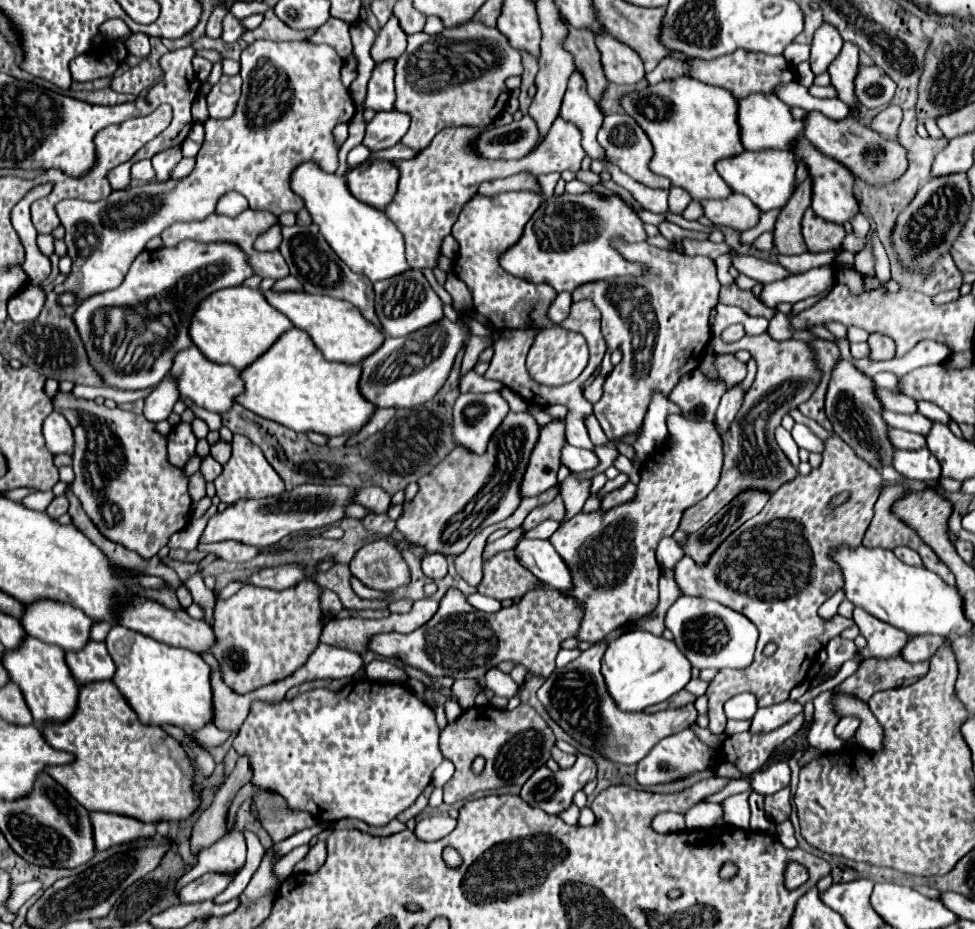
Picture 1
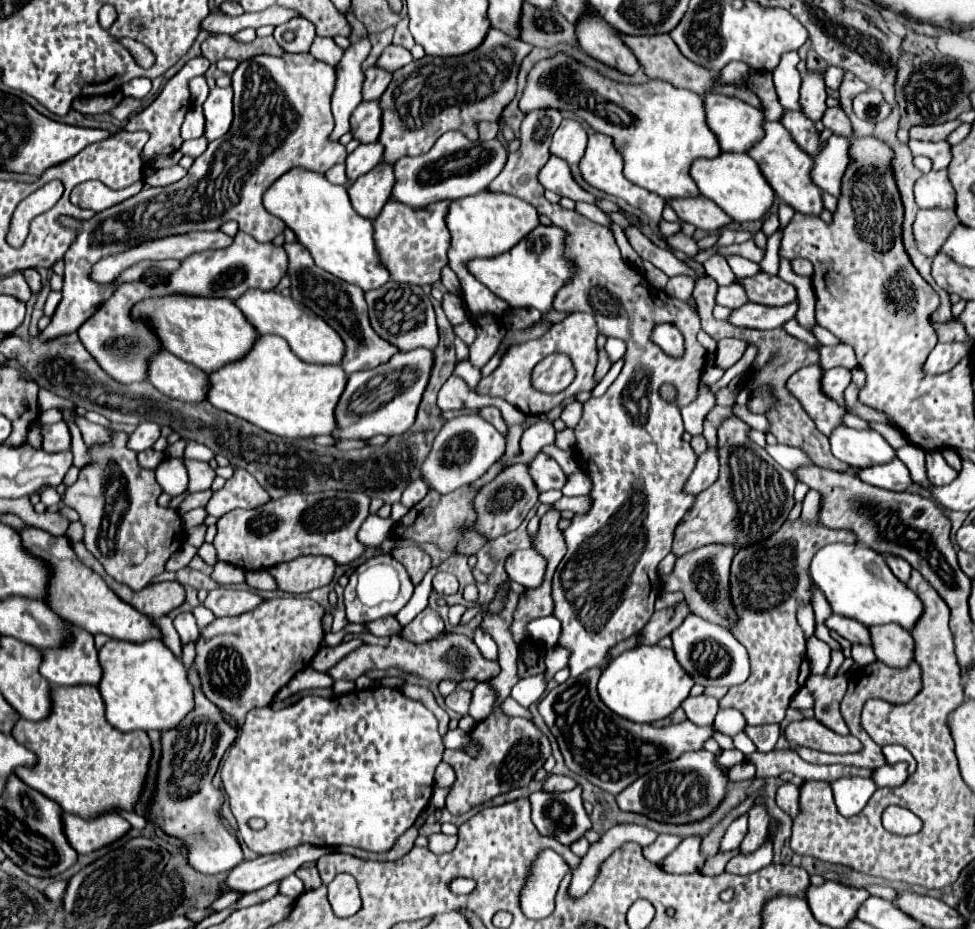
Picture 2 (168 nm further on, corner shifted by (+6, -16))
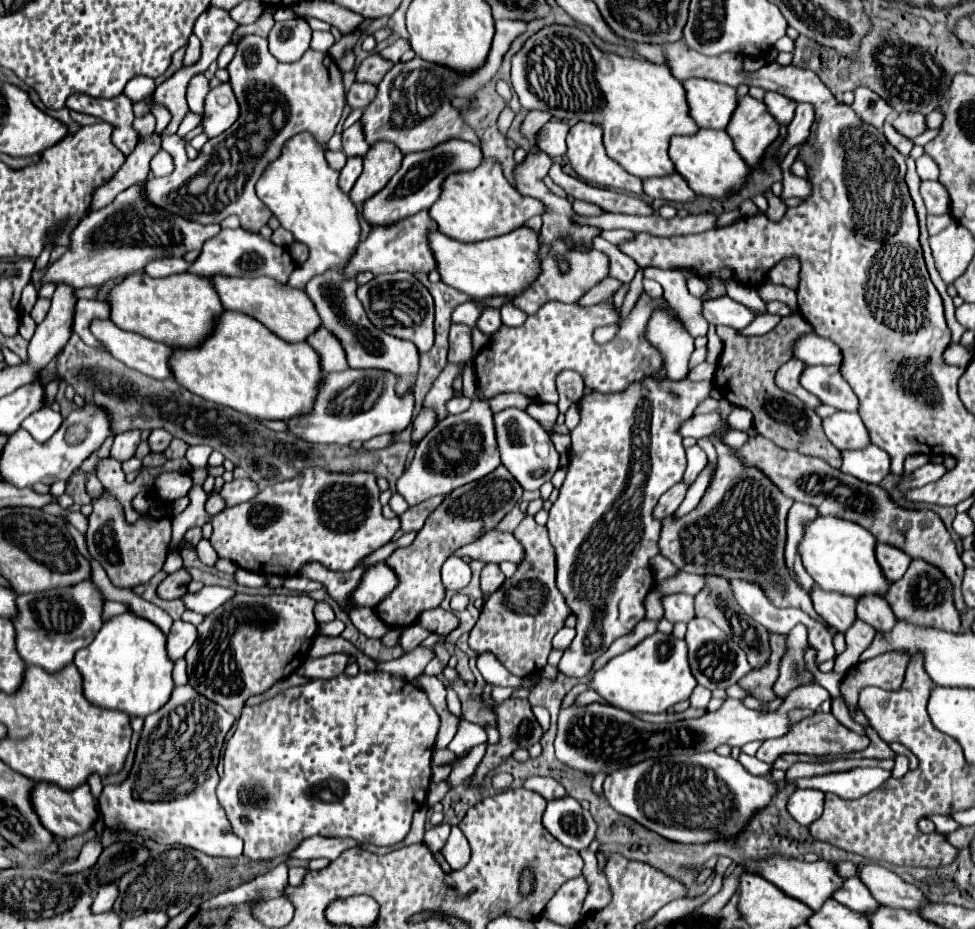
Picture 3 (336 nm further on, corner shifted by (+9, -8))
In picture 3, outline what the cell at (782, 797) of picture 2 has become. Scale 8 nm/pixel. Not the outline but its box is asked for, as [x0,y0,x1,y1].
[787,790,825,826]

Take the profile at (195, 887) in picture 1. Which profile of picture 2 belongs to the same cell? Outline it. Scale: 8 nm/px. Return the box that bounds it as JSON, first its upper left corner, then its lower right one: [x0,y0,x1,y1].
[222,844,332,894]

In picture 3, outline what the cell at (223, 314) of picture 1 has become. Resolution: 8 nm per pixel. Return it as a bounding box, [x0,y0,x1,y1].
[105,272,223,348]

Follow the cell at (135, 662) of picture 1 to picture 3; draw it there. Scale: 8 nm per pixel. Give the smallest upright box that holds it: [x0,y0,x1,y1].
[73,612,175,718]

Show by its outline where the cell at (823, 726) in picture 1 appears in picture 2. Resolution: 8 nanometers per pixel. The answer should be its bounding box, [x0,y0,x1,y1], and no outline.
[806,674,848,734]

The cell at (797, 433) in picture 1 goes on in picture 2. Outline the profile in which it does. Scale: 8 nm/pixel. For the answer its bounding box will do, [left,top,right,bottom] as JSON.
[768,444,814,472]

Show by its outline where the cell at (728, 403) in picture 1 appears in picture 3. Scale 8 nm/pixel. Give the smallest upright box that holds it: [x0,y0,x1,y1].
[653,482,687,522]

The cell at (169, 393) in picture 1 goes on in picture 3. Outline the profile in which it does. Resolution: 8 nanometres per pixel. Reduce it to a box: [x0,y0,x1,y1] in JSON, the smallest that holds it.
[111,432,141,462]

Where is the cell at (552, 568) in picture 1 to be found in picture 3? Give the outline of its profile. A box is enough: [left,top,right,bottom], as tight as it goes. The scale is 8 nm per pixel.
[455,528,523,564]

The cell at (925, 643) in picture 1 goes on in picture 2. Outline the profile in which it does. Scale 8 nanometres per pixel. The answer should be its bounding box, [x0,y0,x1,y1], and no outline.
[870,624,914,668]

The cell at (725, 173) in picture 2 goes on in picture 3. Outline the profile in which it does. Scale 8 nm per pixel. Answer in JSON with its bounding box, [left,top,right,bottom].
[669,130,749,198]

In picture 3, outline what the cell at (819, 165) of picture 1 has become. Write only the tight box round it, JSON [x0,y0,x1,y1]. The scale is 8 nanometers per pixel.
[727,94,779,166]

